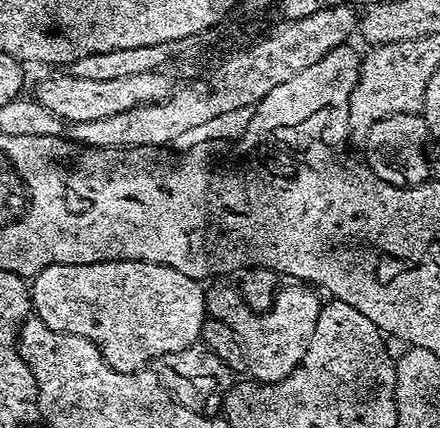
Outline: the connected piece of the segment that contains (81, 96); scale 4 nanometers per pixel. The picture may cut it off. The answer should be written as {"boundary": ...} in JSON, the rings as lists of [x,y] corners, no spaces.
{"boundary":[[[164,72],[138,73],[135,77],[119,77],[116,81],[90,81],[68,73],[45,79],[37,87],[36,103],[47,113],[59,117],[67,125],[79,121],[100,121],[102,117],[112,117],[115,113],[127,113],[139,105],[158,103],[169,98],[175,84],[163,75]]]}

